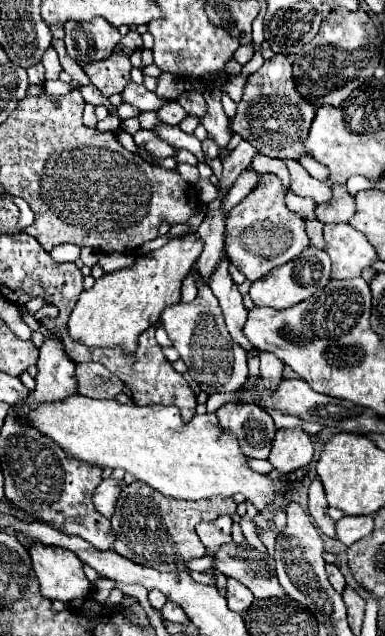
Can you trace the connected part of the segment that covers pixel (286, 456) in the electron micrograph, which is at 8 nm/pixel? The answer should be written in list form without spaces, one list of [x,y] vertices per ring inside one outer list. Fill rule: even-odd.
[[[279,429],[273,439],[273,447],[269,453],[269,463],[279,473],[291,473],[299,467],[309,465],[313,459],[313,441],[301,429]]]

